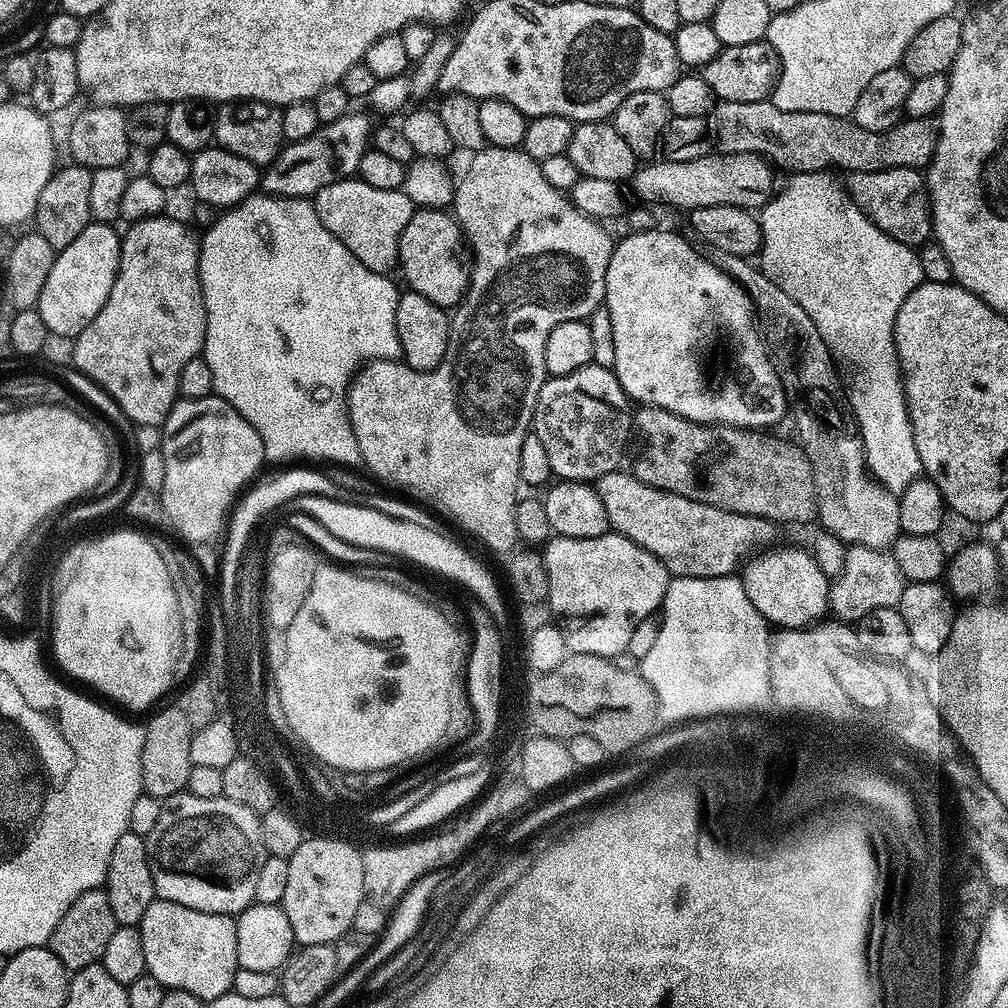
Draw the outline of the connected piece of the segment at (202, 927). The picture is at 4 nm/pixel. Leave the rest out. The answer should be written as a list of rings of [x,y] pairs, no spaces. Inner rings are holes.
[[[157,898],[150,902],[150,906],[146,906],[146,914],[142,914],[138,927],[142,934],[142,950],[146,953],[146,971],[158,978],[165,989],[187,990],[205,1002],[217,1000],[232,991],[238,967],[238,938],[233,917],[190,910],[190,906],[178,906],[178,902]]]

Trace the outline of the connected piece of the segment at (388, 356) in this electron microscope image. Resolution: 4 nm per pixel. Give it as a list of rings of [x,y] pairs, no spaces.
[[[253,194],[236,205],[235,208],[221,211],[216,224],[210,226],[203,235],[199,237],[200,285],[204,295],[204,305],[206,306],[206,338],[204,339],[202,355],[206,366],[210,366],[210,375],[214,378],[213,393],[221,396],[226,402],[230,402],[230,406],[234,406],[234,410],[238,410],[238,414],[242,414],[242,418],[246,418],[246,422],[250,422],[250,426],[254,426],[254,430],[258,430],[258,438],[266,438],[266,440],[272,440],[272,438],[354,438],[352,427],[350,426],[350,418],[348,417],[348,385],[352,383],[352,377],[369,360],[391,360],[400,356],[398,326],[394,322],[394,310],[398,310],[398,298],[400,297],[401,289],[399,287],[396,288],[395,282],[391,280],[393,277],[382,272],[366,270],[366,266],[362,266],[362,262],[358,262],[358,258],[354,258],[354,254],[350,254],[350,250],[346,250],[346,246],[342,246],[342,242],[338,242],[338,238],[334,238],[334,234],[330,234],[330,230],[326,230],[326,226],[322,226],[322,218],[318,218],[315,203],[308,198]]]

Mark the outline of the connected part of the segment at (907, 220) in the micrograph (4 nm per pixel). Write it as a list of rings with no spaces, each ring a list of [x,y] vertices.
[[[891,167],[890,170],[860,171],[851,173],[847,180],[846,190],[852,200],[888,236],[909,246],[923,245],[931,237],[927,183],[919,169]]]

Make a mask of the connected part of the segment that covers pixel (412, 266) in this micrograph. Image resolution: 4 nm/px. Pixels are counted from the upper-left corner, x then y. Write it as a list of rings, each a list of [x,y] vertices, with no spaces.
[[[421,208],[413,211],[410,222],[406,222],[406,230],[402,230],[400,239],[399,271],[404,271],[404,280],[411,291],[422,294],[422,298],[430,298],[440,308],[455,309],[468,293],[472,282],[472,254],[466,250],[466,237],[456,223],[455,215],[438,208]]]

